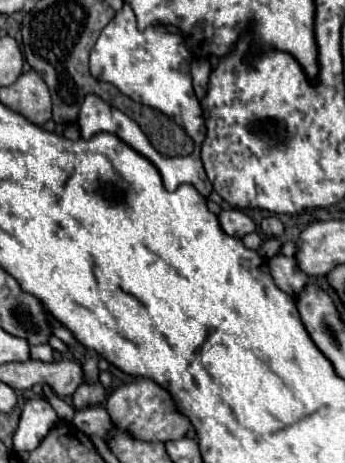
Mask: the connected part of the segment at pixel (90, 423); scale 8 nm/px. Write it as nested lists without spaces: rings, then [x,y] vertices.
[[[89,407],[89,409],[77,409],[73,417],[73,425],[85,433],[85,435],[99,435],[107,437],[111,425],[111,417],[103,407]]]

